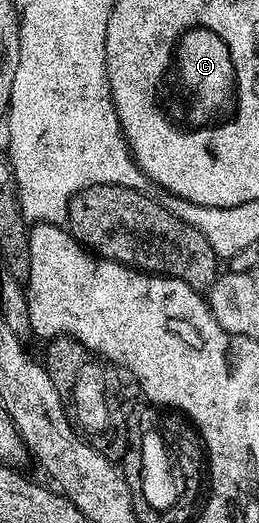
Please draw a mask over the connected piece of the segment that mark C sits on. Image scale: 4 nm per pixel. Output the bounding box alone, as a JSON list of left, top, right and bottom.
[174,28,236,122]

